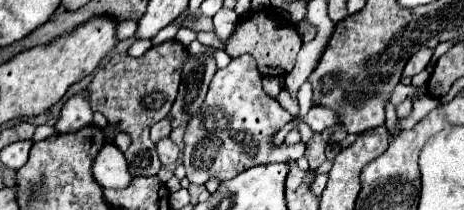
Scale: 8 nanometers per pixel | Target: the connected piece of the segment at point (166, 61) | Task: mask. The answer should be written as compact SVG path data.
M177 40L153 46L139 58L131 58L125 52L113 54L111 60L97 70L87 88L91 110L101 112L107 118L107 124L117 132L127 132L131 136L131 146L127 148L125 158L133 176L155 176L161 168L149 130L169 114L175 102L185 54L185 46Z

